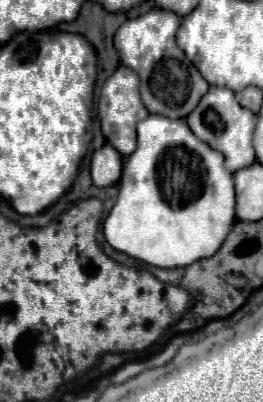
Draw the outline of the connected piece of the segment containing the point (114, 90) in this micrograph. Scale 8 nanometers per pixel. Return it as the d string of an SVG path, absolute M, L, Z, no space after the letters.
M120 65L114 75L104 83L100 99L98 99L98 117L102 125L102 133L108 139L110 145L114 145L124 157L132 155L136 149L136 123L144 117L148 117L148 111L144 109L144 103L140 99L138 91L138 77L132 69Z

